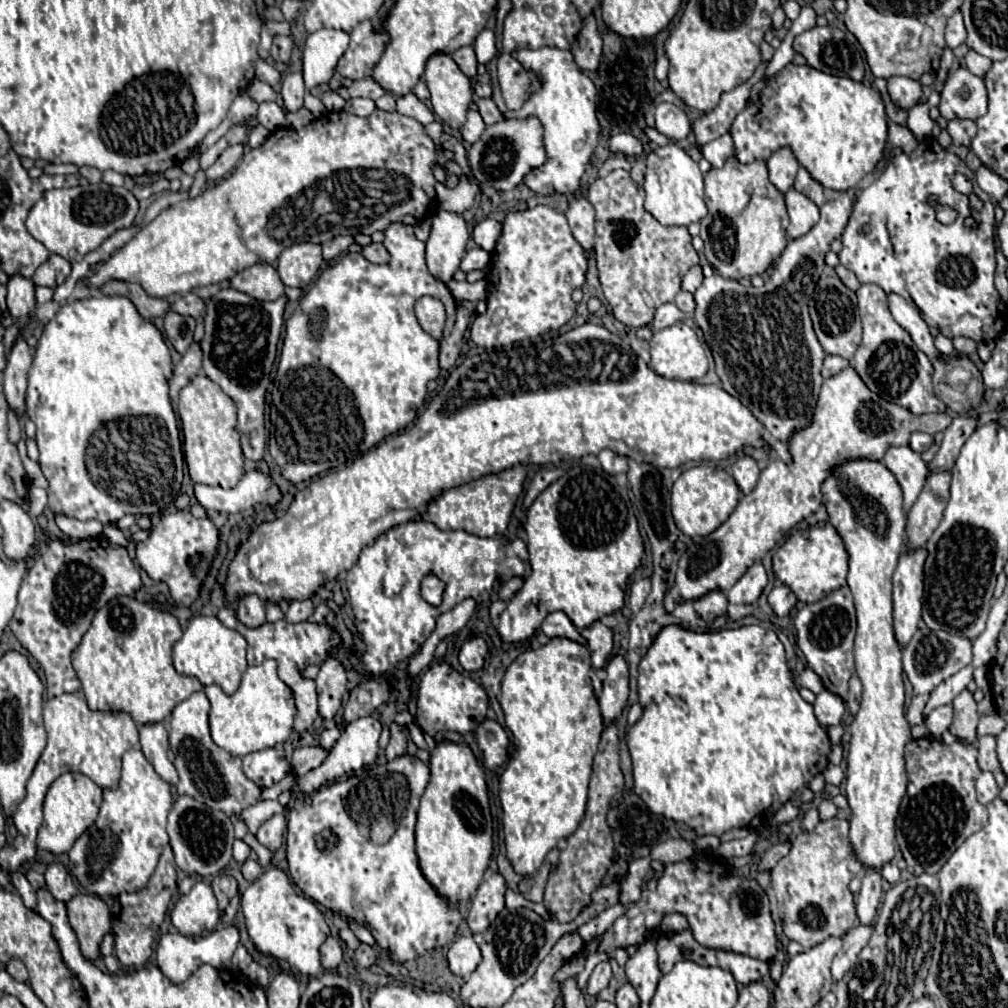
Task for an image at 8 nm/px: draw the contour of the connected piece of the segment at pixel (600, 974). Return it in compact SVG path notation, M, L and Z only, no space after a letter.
M601 961L601 963L593 969L593 973L591 973L589 981L587 981L587 991L589 991L589 995L597 995L599 991L603 991L603 989L607 987L609 979L611 979L611 965L609 965L609 961Z

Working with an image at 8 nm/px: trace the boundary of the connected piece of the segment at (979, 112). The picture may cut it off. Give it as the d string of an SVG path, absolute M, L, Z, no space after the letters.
M959 67L949 73L943 91L939 111L947 121L953 119L979 119L987 113L987 89L985 81L973 75L969 69Z

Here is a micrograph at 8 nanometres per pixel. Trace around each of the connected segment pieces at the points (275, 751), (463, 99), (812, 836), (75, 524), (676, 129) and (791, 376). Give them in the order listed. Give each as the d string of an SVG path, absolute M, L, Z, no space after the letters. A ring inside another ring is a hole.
M271 747L265 751L255 751L243 757L243 773L257 783L261 789L271 787L289 773L285 753L281 747Z
M433 53L425 65L425 83L431 91L431 103L437 117L451 129L465 123L467 107L471 103L471 79L463 75L449 53Z
M833 817L821 821L811 833L799 833L793 839L789 855L771 869L771 885L779 905L783 933L805 949L821 943L825 937L845 935L857 923L849 883L861 873L863 863L849 843L849 821Z
M55 515L55 523L59 525L59 529L65 535L69 535L73 539L87 539L87 537L99 535L103 531L101 521L97 521L97 519L79 521L79 519L73 519L73 517L67 517L67 515Z
M659 103L655 109L655 129L673 141L687 137L691 131L691 123L685 111L673 103Z
M853 191L841 193L835 201L827 201L821 207L819 223L809 235L785 247L781 261L775 265L763 289L751 289L751 295L747 291L741 295L739 281L715 273L703 279L701 287L695 291L695 323L705 333L723 389L739 399L779 441L787 441L797 427L805 427L813 417L813 407L823 383L821 367L825 351L813 333L807 303L825 267L823 259L829 251L829 243L841 237L851 207ZM749 297L753 297L757 305L741 305L741 301L749 303Z

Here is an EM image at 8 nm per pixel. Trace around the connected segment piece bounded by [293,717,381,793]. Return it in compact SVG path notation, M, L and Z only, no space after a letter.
M361 717L361 719L353 721L353 723L349 723L345 733L339 737L335 747L329 751L329 757L323 761L323 765L309 771L305 777L299 777L293 791L311 793L311 791L319 789L323 783L331 781L331 779L337 779L337 777L343 777L345 773L353 773L353 771L357 771L361 767L373 765L375 759L377 759L377 753L379 753L379 735L381 735L381 723L377 719L373 719L373 717Z

